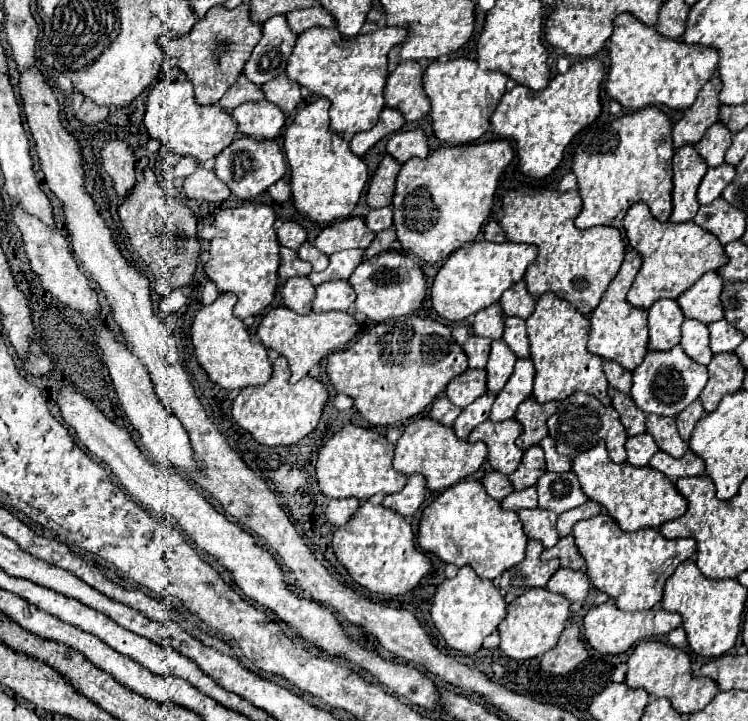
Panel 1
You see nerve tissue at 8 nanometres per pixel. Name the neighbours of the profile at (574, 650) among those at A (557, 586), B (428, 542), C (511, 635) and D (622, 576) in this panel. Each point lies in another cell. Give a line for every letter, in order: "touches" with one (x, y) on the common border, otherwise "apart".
A: apart
B: apart
C: touches (557, 641)
D: apart

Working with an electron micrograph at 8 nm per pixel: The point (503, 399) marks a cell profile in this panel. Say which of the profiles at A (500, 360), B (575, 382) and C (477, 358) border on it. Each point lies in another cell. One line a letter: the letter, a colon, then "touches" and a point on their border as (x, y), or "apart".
A: touches (508, 378)
B: touches (533, 376)
C: apart

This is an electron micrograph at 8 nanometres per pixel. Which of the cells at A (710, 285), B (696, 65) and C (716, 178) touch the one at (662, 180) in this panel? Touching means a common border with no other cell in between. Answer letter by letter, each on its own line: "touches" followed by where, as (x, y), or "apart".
A: apart
B: touches (642, 108)
C: apart

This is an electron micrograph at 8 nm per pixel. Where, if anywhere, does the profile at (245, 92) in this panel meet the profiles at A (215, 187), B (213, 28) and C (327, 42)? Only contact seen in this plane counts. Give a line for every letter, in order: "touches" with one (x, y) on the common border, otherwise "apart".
A: apart
B: touches (228, 88)
C: apart

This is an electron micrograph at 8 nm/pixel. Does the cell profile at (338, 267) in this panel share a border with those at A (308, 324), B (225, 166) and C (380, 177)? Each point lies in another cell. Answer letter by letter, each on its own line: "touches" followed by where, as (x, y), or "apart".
A: apart
B: apart
C: apart

